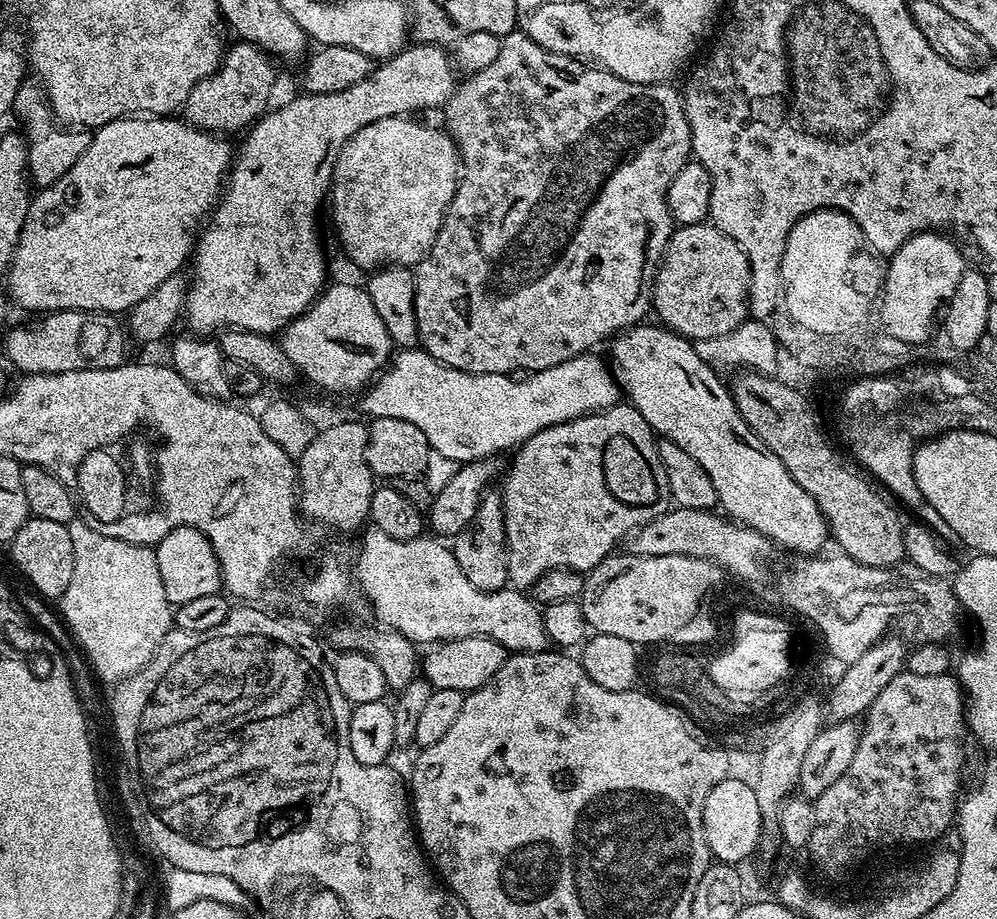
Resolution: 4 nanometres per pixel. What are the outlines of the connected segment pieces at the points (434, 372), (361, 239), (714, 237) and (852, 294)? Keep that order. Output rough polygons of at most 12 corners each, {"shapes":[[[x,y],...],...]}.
{"shapes":[[[400,350],[363,389],[457,465],[622,396],[592,350],[523,378]],[[395,116],[342,146],[340,244],[419,264],[460,183],[443,127]],[[711,222],[681,224],[652,308],[695,342],[749,319],[748,259]],[[834,208],[788,231],[782,304],[816,332],[874,312],[885,261]]]}

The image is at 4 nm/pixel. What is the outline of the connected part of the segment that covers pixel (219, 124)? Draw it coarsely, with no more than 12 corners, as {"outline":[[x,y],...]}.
{"outline":[[236,42],[186,98],[213,134],[252,127],[273,103],[273,57]]}

